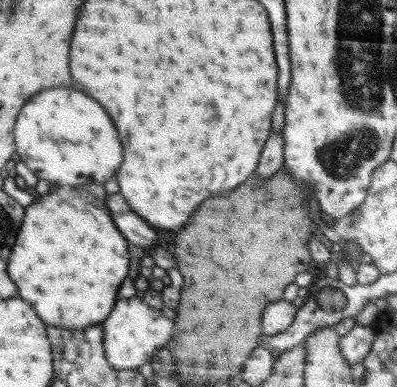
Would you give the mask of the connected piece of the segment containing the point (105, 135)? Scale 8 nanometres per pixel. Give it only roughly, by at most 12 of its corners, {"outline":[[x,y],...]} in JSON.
{"outline":[[51,88],[24,104],[17,154],[83,191],[123,162],[97,100]]}

